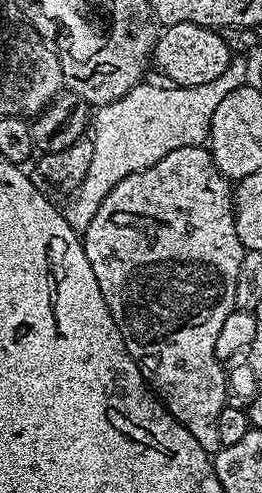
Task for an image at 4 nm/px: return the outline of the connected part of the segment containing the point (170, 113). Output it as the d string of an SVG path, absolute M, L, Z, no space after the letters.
M235 58L227 66L227 70L215 82L207 82L194 88L145 88L138 86L130 90L123 98L110 104L102 104L96 109L97 117L91 120L91 170L87 170L87 178L79 187L68 193L63 211L67 222L79 234L85 233L91 226L91 218L95 218L95 210L115 190L123 178L132 172L141 172L150 168L159 158L167 158L171 150L179 150L179 146L206 143L211 118L215 114L215 106L231 94L231 90L242 87L245 80L244 59Z

